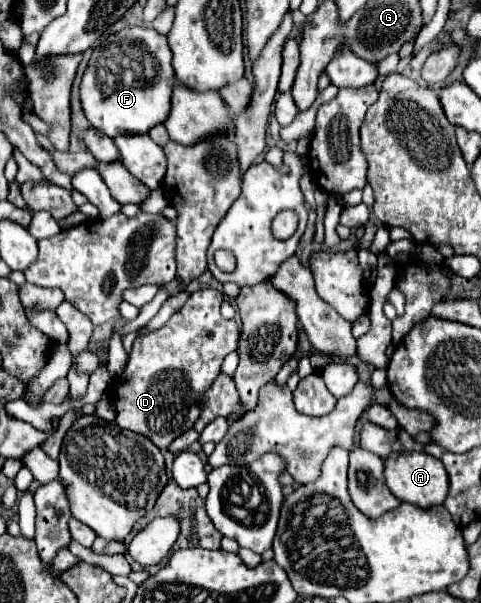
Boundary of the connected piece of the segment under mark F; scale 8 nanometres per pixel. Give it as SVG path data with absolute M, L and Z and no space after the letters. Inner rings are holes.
M142 25L122 29L118 33L112 33L112 41L108 37L98 41L80 81L80 105L90 125L108 137L116 137L122 133L146 133L150 127L164 123L170 113L170 95L174 85L170 59L172 57L166 37L156 33L152 27Z

